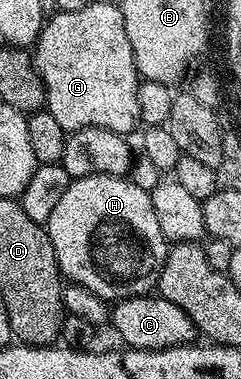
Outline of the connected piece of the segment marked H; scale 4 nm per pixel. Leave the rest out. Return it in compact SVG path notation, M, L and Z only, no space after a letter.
M92 175L72 180L67 193L63 193L63 198L55 204L55 209L51 212L47 224L47 230L51 237L51 245L55 245L55 257L62 276L70 283L83 285L83 289L91 289L91 293L95 293L95 297L103 297L106 301L120 301L150 294L156 288L165 259L169 255L170 244L163 237L163 229L159 229L159 217L153 212L150 192L144 191L139 185L133 183L131 178L124 175Z

